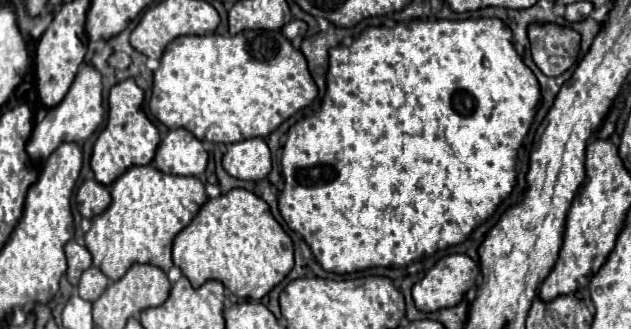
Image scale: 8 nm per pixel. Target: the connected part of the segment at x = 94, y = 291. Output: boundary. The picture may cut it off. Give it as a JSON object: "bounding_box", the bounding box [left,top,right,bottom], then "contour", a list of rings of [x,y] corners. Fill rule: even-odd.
{"bounding_box":[78,266,108,302],"contour":[[[90,266],[82,278],[80,278],[80,284],[78,284],[78,294],[88,300],[88,302],[94,302],[100,298],[100,294],[104,292],[104,288],[108,286],[108,278],[104,276],[104,272],[96,266]]]}

